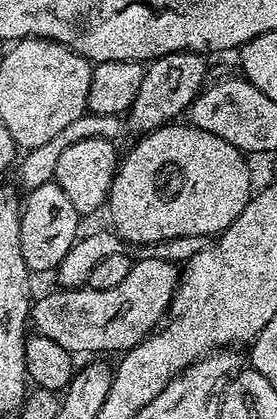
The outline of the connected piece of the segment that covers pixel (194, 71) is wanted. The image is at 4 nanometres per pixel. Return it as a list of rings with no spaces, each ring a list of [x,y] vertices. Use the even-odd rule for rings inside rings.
[[[175,52],[174,54],[166,54],[162,58],[151,61],[145,67],[144,77],[142,78],[142,86],[138,86],[138,94],[134,94],[134,102],[132,107],[126,113],[126,124],[136,131],[136,134],[152,132],[155,128],[162,128],[165,124],[171,124],[177,118],[189,111],[192,106],[192,99],[202,91],[206,79],[204,75],[208,72],[208,64],[203,55],[199,52]]]

